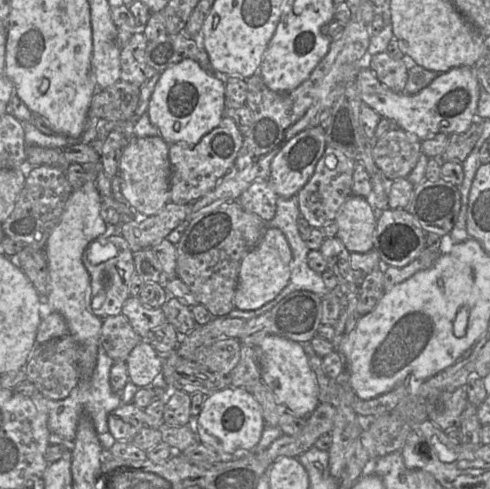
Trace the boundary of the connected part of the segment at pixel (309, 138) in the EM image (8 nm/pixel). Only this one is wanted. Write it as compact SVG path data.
M317 125L290 139L270 164L269 181L282 198L296 195L314 173L327 147L325 130Z

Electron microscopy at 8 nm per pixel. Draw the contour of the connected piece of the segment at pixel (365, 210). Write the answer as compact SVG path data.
M350 195L339 208L335 222L338 227L336 237L343 242L350 253L366 253L374 248L374 231L377 220L374 216L373 208L366 198Z

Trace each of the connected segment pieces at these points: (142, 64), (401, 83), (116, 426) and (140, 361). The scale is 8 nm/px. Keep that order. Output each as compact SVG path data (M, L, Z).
M143 31L132 34L128 43L121 48L120 79L141 86L146 80L146 46L148 40Z
M384 51L371 57L369 68L389 89L403 92L408 79L408 68L403 59L395 59Z
M122 404L108 415L109 432L116 441L131 441L145 427L145 413L134 405Z
M145 340L134 347L126 364L129 381L139 388L151 386L162 372L160 354Z

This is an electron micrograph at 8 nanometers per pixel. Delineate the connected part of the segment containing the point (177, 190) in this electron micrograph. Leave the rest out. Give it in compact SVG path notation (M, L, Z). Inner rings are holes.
M223 116L220 124L195 145L170 144L170 202L190 204L212 190L232 168L242 144L243 133L228 116Z

